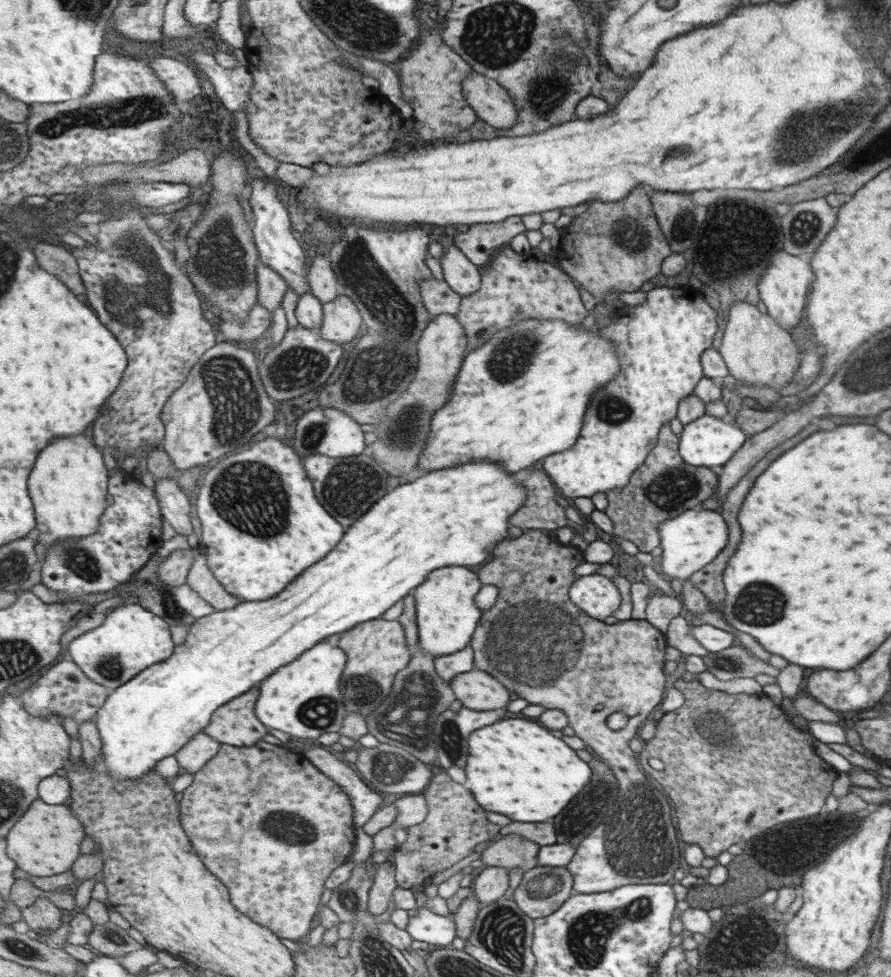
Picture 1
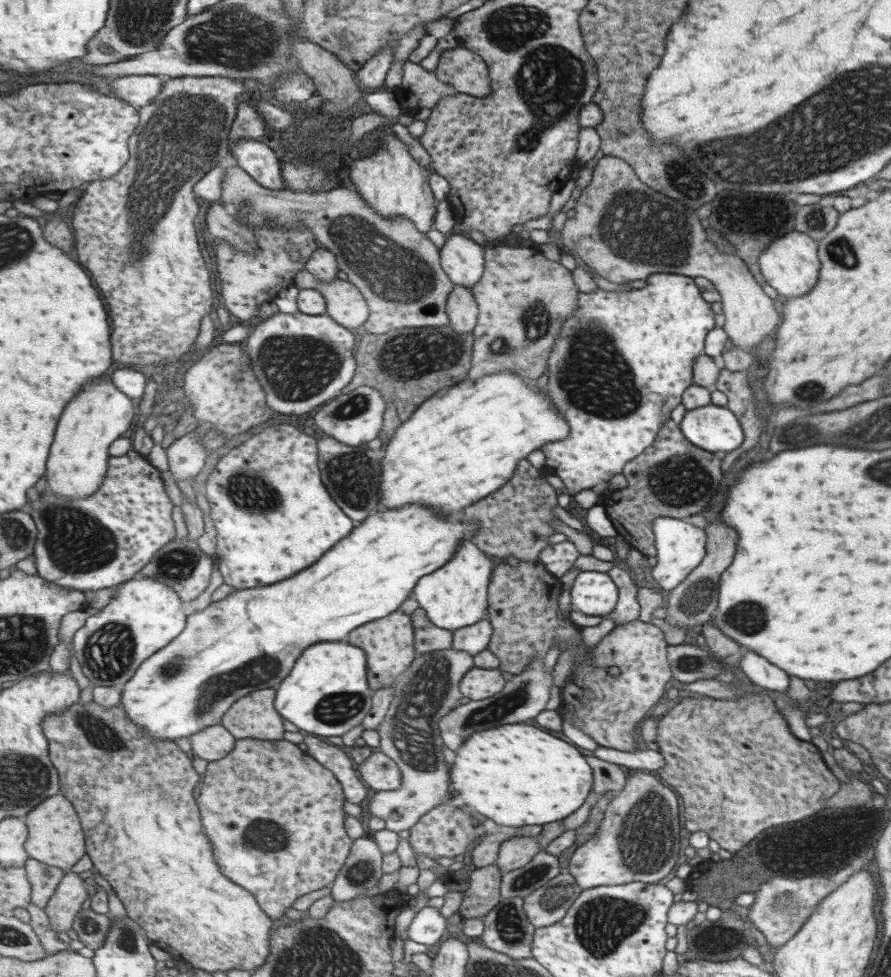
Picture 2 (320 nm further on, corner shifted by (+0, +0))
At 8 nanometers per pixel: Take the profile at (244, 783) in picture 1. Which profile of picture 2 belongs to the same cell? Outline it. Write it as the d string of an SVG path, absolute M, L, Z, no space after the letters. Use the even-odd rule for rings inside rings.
M248 738L238 739L235 748L225 758L209 763L207 773L204 774L204 780L200 786L198 801L206 832L214 844L215 856L219 858L219 866L223 866L223 874L227 874L233 882L250 890L271 919L283 919L285 910L291 909L293 902L299 896L321 890L325 886L329 887L331 882L335 882L339 871L346 865L347 856L349 856L349 850L351 850L355 838L351 838L351 834L347 834L347 828L345 828L345 795L343 784L335 777L334 772L323 764L319 764L309 754L305 754L299 746L284 739L266 741Z

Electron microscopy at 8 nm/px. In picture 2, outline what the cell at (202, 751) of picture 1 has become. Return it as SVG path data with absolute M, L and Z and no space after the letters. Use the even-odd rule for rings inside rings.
M221 723L208 726L189 738L192 754L205 760L217 761L225 758L234 748L238 739Z

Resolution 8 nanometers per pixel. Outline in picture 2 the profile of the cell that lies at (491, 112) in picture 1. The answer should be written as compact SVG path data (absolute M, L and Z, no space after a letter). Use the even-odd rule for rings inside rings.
M463 45L441 51L434 75L444 86L453 87L457 94L479 98L493 92L486 63L475 51Z

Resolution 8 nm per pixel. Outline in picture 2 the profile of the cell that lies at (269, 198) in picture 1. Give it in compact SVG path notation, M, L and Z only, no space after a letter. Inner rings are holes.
M239 139L232 142L232 155L250 176L269 190L285 190L283 166L277 152L259 139Z

